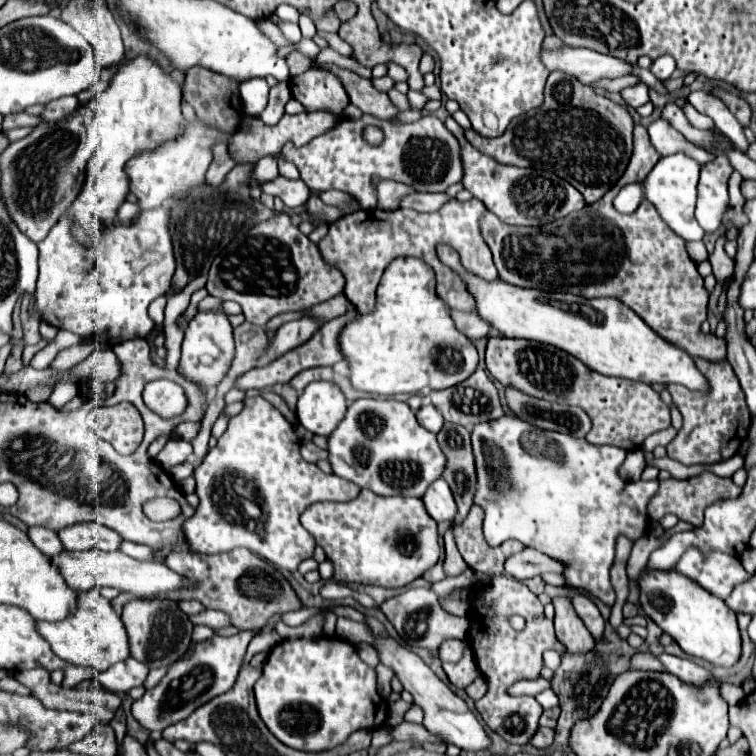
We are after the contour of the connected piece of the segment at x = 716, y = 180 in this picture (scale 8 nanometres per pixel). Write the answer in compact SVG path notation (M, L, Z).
M706 148L706 150L712 152L716 160L702 166L697 186L695 218L710 234L710 232L716 232L720 226L722 212L728 204L728 178L734 172L734 168L726 160L726 156L722 156L720 152L712 148Z

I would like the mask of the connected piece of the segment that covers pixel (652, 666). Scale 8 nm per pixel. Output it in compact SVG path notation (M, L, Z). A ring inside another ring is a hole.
M636 654L634 660L632 660L632 668L642 668L642 670L664 670L656 656L650 656L650 654Z

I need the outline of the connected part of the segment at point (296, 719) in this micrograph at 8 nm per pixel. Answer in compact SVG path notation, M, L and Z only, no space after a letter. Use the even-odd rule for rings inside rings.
M342 638L282 640L270 650L262 676L254 686L258 714L266 728L286 746L296 750L328 750L342 744L356 730L380 728L386 720L386 702L376 690L376 670L362 662L356 648Z

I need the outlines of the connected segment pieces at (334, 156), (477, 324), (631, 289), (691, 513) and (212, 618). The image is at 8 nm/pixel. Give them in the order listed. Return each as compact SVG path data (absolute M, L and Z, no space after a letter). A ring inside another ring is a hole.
M362 114L362 118L358 120L340 118L332 130L312 138L302 148L294 148L294 144L284 144L282 158L296 164L296 168L300 170L300 178L306 182L310 190L306 210L314 216L324 218L328 224L338 220L338 210L326 206L320 200L320 194L330 188L352 194L360 202L362 210L372 210L376 208L378 202L378 190L372 176L378 180L396 180L408 184L416 192L446 192L450 184L462 180L464 172L458 140L434 114L426 114L410 124L380 120L370 114ZM366 124L382 128L384 142L380 146L368 146L362 140L362 130ZM412 138L430 138L430 140L412 140Z
M450 310L456 326L470 338L470 340L478 340L482 336L486 336L490 332L490 324L482 324L482 320L478 320L478 316L468 316L468 314L462 314L462 312L456 312L456 310Z
M636 124L630 164L622 180L618 180L602 200L540 228L510 226L492 212L486 212L482 236L492 250L502 282L520 288L570 292L584 298L618 298L650 328L680 348L686 348L694 358L724 362L728 356L726 340L700 332L700 324L706 320L708 290L704 278L696 270L696 262L688 256L686 242L668 228L650 202L642 202L640 208L628 216L616 212L612 206L618 190L626 184L644 180L658 160L660 154L650 144L646 128Z
M708 472L694 476L694 478L688 478L688 480L676 480L676 478L662 480L658 496L654 496L654 500L650 500L648 503L648 518L650 517L651 521L654 522L657 521L657 514L676 514L684 522L690 522L694 526L702 526L704 510L710 504L724 500L724 498L738 498L740 492L742 492L742 488L738 488L732 482L732 478L720 478L720 476L714 476Z
M204 610L204 612L196 614L196 616L190 616L190 620L192 620L194 624L206 624L206 626L210 626L210 628L214 628L214 630L232 626L228 614L218 612L218 610Z

